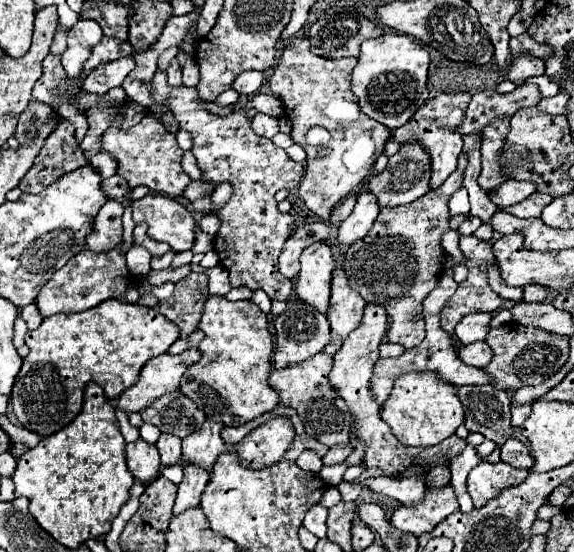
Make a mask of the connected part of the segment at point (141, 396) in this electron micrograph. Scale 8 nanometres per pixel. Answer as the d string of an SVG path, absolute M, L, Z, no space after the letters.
M191 347L173 357L165 353L161 357L149 359L141 369L139 381L117 397L117 407L129 415L139 413L161 395L177 391L183 373L187 371L187 367L197 363L199 357L199 351Z

